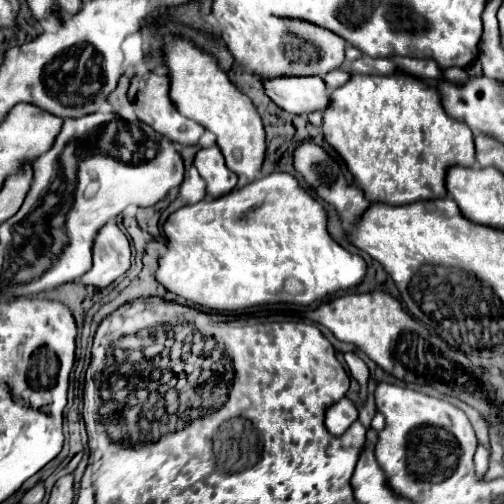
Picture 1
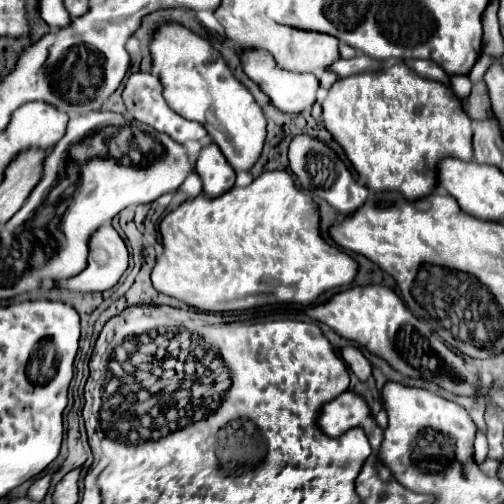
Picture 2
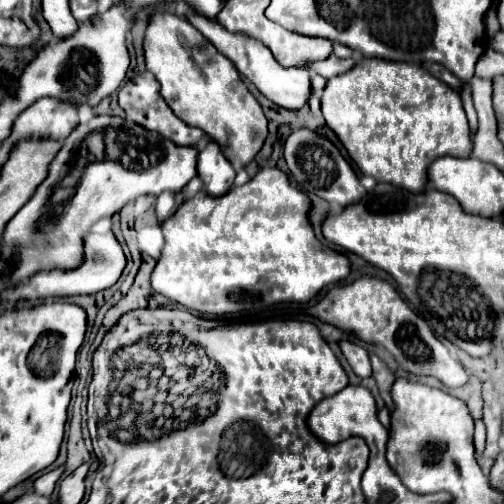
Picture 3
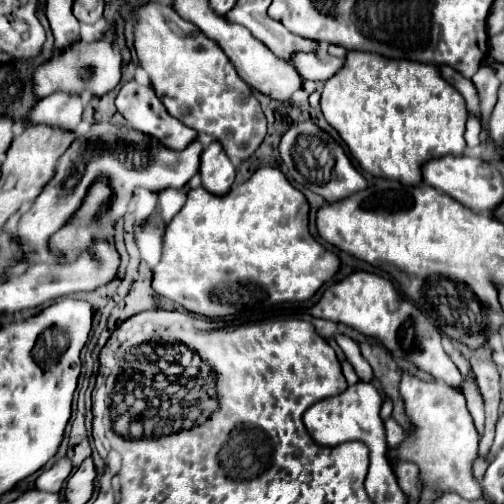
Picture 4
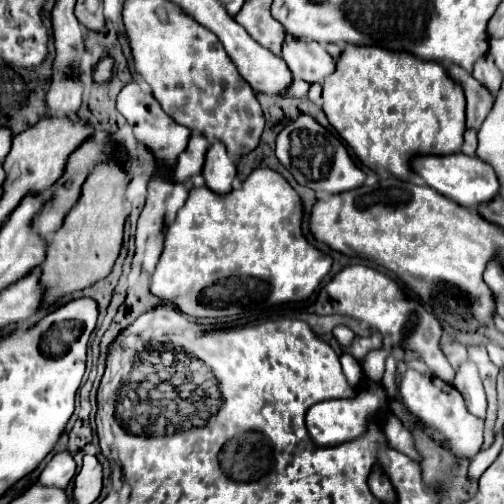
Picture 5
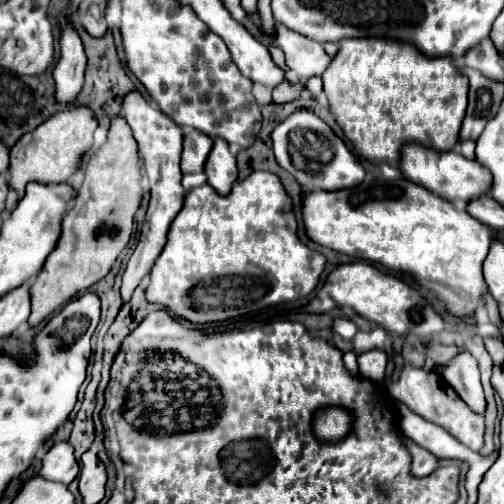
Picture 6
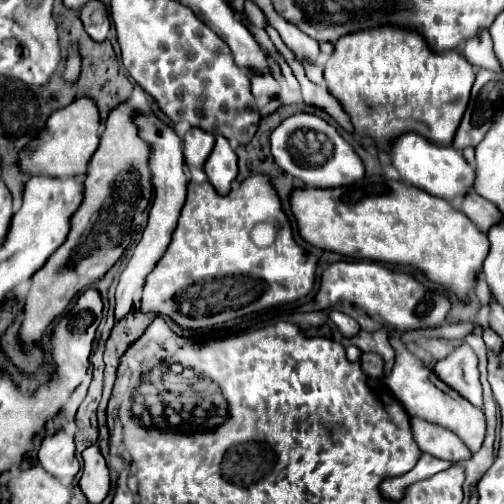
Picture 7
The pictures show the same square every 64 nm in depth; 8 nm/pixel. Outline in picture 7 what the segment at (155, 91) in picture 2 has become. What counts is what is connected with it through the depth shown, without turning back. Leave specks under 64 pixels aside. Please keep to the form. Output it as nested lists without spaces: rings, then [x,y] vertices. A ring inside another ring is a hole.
[[[136,112],[134,114],[134,124],[136,124],[136,128],[140,132],[140,138],[150,144],[148,166],[150,166],[150,172],[152,172],[154,198],[152,198],[152,208],[148,212],[148,224],[146,224],[146,228],[142,232],[142,238],[140,238],[140,242],[138,242],[138,246],[136,246],[136,250],[134,250],[130,262],[128,262],[128,266],[124,268],[124,272],[120,276],[120,284],[118,284],[118,290],[116,290],[116,320],[120,320],[124,314],[128,314],[136,294],[144,286],[146,276],[152,272],[156,262],[166,252],[166,248],[170,244],[170,238],[172,238],[172,232],[176,228],[176,220],[178,220],[180,210],[184,206],[186,186],[188,186],[188,180],[186,180],[186,174],[184,174],[182,140],[174,132],[174,128],[170,124],[162,122],[152,112]]]

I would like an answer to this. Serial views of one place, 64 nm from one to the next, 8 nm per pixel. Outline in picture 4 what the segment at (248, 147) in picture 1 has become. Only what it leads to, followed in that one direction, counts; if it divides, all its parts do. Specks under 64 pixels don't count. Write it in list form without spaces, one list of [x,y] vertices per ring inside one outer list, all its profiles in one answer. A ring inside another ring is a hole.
[[[150,2],[136,10],[136,40],[134,40],[140,66],[148,72],[152,86],[156,94],[160,96],[162,104],[168,108],[168,112],[184,122],[186,126],[212,136],[224,146],[224,152],[232,160],[232,164],[238,168],[244,160],[248,160],[258,146],[262,144],[266,136],[266,116],[258,104],[258,100],[250,94],[250,86],[240,80],[236,70],[232,68],[232,62],[220,48],[216,48],[216,42],[208,40],[200,28],[196,28],[192,22],[184,20],[172,6],[164,6],[158,2]]]

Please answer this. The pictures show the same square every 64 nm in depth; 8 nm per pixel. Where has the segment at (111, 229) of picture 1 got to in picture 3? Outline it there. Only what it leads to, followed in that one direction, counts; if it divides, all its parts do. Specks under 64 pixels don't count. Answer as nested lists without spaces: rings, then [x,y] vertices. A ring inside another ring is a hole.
[[[114,232],[88,234],[84,238],[84,262],[80,268],[70,270],[70,272],[60,272],[60,270],[38,272],[20,288],[4,292],[2,298],[10,302],[16,298],[32,300],[32,298],[54,298],[54,296],[74,296],[74,294],[96,294],[96,292],[102,292],[102,290],[114,286],[118,282],[118,278],[122,276],[124,268],[126,268],[126,256],[124,256],[124,250],[122,250],[120,242],[116,240]]]

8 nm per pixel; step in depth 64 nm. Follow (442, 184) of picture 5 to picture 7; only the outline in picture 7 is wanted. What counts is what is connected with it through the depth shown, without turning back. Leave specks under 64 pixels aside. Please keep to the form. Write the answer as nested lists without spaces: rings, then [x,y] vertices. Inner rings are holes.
[[[402,134],[392,144],[392,164],[400,172],[400,178],[408,184],[414,184],[422,190],[426,190],[432,196],[452,200],[456,196],[466,196],[468,190],[474,186],[474,168],[466,162],[462,152],[458,152],[452,146],[436,146],[422,136],[416,134]]]

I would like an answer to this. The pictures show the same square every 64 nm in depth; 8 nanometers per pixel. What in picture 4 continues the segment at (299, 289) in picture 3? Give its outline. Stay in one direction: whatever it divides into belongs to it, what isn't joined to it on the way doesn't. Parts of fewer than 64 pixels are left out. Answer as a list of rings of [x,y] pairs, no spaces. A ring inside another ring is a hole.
[[[258,168],[250,180],[234,186],[224,196],[214,196],[204,188],[188,192],[188,200],[182,210],[166,226],[162,260],[154,270],[152,288],[156,294],[170,298],[188,312],[202,316],[226,316],[240,312],[240,308],[262,302],[306,302],[310,300],[328,280],[340,272],[340,258],[316,242],[308,230],[308,200],[296,190],[278,168]]]

